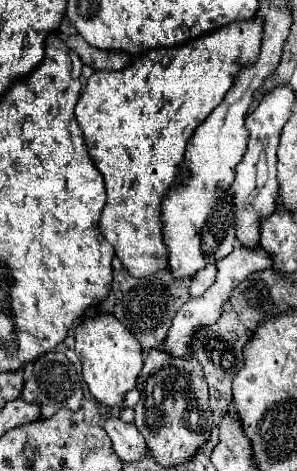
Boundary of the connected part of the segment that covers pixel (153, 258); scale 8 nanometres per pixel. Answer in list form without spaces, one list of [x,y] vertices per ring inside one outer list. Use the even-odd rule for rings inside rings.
[[[254,16],[250,20],[236,20],[226,24],[202,38],[184,42],[172,48],[154,48],[136,56],[130,66],[118,72],[94,72],[86,90],[76,104],[76,120],[84,134],[84,142],[90,150],[90,158],[104,178],[106,186],[106,206],[100,216],[100,232],[114,246],[116,256],[126,266],[130,276],[146,278],[168,266],[166,244],[162,242],[162,200],[174,184],[184,178],[182,162],[184,150],[202,120],[226,98],[228,90],[234,86],[234,78],[246,64],[258,60],[262,46],[262,18]]]

